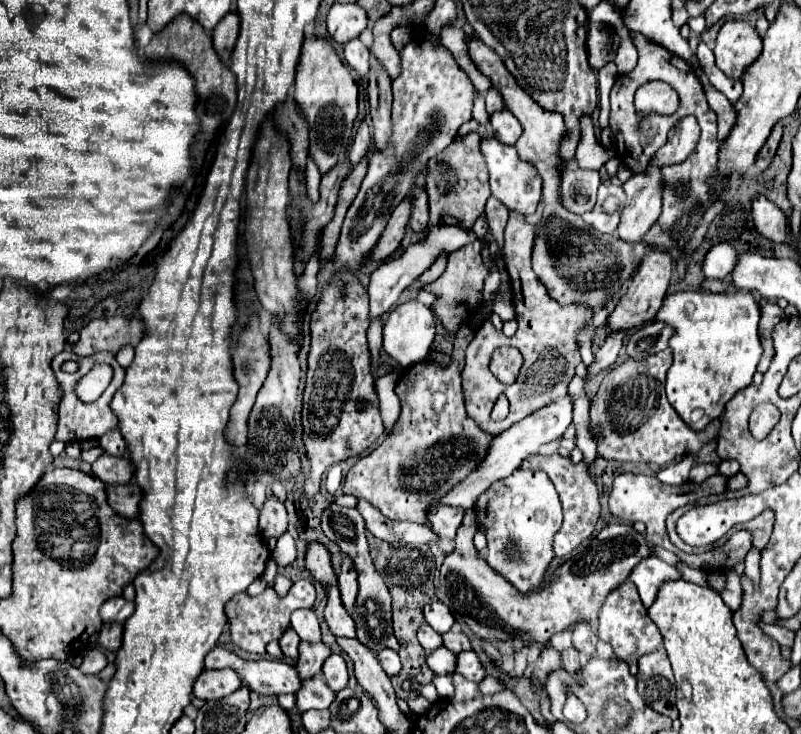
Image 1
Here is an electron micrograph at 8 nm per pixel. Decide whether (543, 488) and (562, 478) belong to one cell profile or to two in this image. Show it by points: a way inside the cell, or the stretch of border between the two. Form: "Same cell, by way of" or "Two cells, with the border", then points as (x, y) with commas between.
Two cells, with the border (521, 466), (530, 471), (544, 471), (547, 473), (561, 500), (563, 522), (559, 532), (554, 536), (553, 545), (556, 557)

